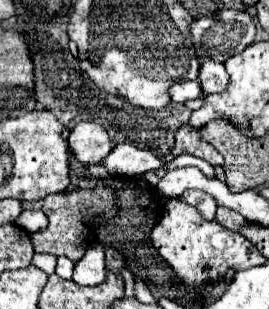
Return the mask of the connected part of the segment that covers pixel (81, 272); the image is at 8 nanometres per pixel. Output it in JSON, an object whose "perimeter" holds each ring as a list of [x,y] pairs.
{"perimeter":[[[95,242],[87,248],[85,256],[75,262],[73,282],[83,286],[95,286],[105,280],[105,246]]]}

